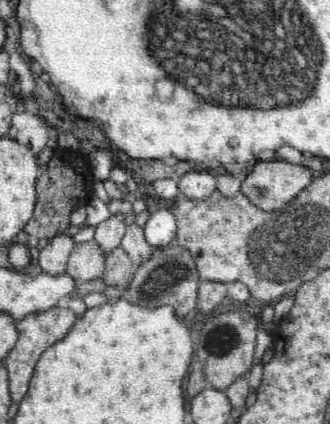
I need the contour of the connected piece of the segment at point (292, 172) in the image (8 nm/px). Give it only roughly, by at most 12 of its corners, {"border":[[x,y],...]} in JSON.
{"border":[[256,162],[240,194],[274,211],[314,176],[296,162]]}

